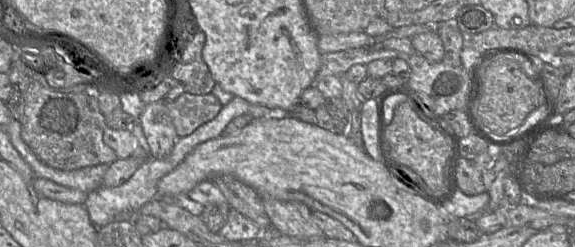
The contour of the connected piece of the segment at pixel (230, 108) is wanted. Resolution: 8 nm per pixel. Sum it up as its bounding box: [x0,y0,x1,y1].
[84,83,288,228]

